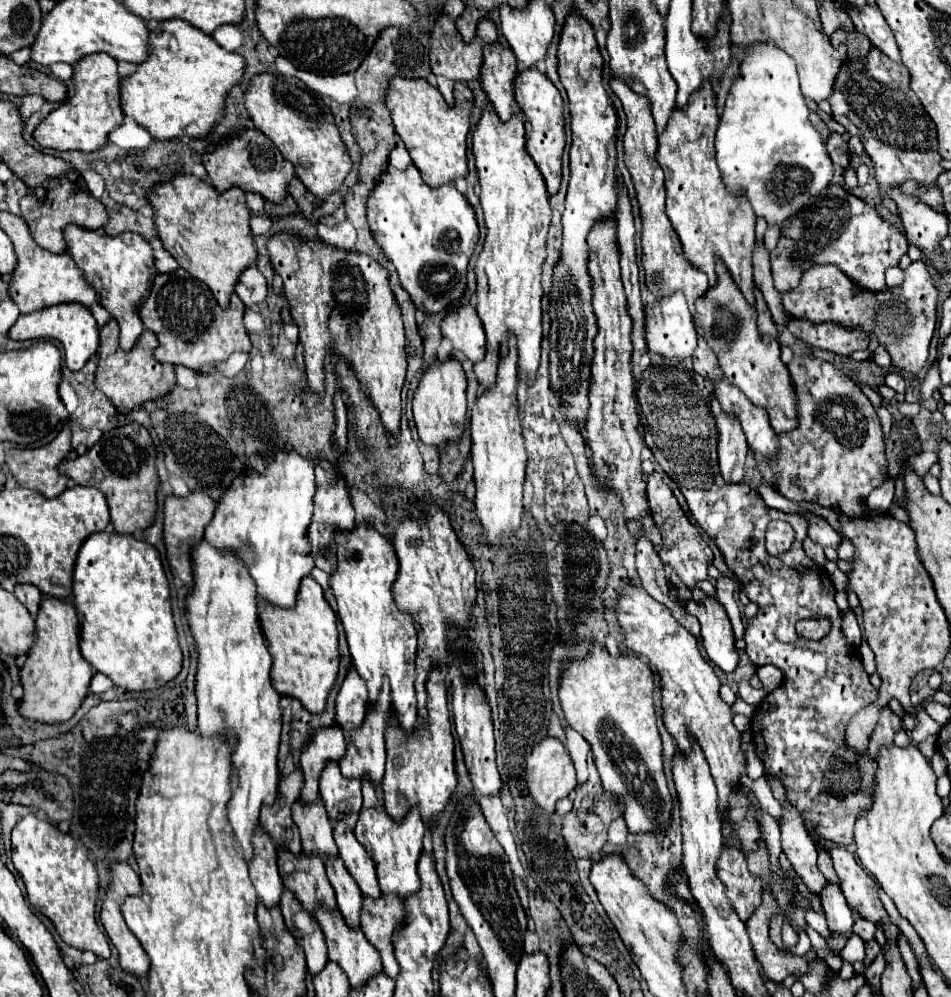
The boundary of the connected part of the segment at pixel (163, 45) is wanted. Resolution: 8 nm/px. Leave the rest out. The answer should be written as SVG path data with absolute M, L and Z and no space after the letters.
M183 19L163 21L163 23L155 25L149 33L151 33L149 35L149 39L151 39L149 57L143 63L139 63L137 69L129 77L121 79L123 115L141 123L141 127L145 127L149 131L149 135L157 141L173 139L173 137L181 137L181 135L187 135L191 139L205 137L211 131L211 127L221 119L221 107L223 107L223 99L225 99L227 91L243 75L243 69L245 69L243 57L237 53L225 51L211 39L211 35L191 27Z

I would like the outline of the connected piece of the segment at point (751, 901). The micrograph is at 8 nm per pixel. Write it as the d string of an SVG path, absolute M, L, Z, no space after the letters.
M723 847L717 863L717 877L727 889L727 899L741 921L747 921L753 911L761 905L761 881L747 869L745 857L733 849Z

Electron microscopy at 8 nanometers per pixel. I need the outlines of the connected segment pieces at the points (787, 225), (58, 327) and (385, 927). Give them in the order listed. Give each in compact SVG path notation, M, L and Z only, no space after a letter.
M829 183L819 197L811 199L811 203L783 223L779 243L771 253L771 273L775 289L787 293L799 285L803 271L813 265L835 265L857 287L871 293L885 293L885 271L897 267L907 249L907 237L897 225L891 225L877 209L869 207L841 185Z
M67 303L67 305L53 305L45 307L41 311L29 313L29 315L19 315L15 325L7 333L15 341L25 341L25 339L59 339L59 343L65 347L65 363L71 371L83 369L83 365L89 361L91 355L97 353L99 347L99 327L97 321L93 319L91 311L85 305L79 303Z
M381 893L379 899L371 899L363 895L363 911L361 911L361 929L367 939L379 949L383 959L383 969L389 977L395 979L399 973L399 965L393 957L391 935L399 923L403 923L403 901L395 893Z

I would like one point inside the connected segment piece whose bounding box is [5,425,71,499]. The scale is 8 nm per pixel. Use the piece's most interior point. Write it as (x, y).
(36, 469)

